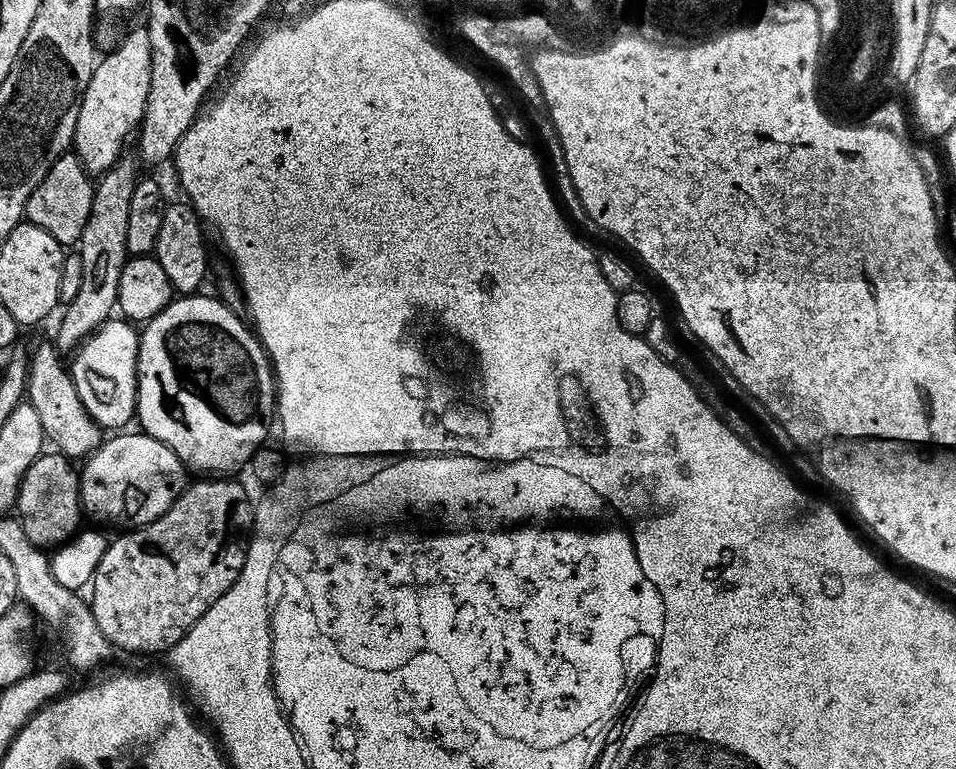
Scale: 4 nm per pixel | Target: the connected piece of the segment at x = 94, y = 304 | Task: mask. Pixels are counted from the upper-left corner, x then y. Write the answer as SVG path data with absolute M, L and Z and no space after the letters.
M122 155L112 168L106 169L95 181L92 189L90 218L86 218L86 226L78 241L82 258L82 286L74 302L63 309L64 317L54 337L54 343L61 353L68 354L79 348L117 311L118 278L122 276L124 263L130 258L126 250L126 217L130 215L130 197L134 194L138 179L138 160L135 155L132 156Z

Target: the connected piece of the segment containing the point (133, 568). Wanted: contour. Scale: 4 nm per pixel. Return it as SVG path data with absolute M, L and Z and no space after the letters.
M236 478L197 479L200 481L197 484L196 481L189 483L184 493L174 502L174 506L170 506L170 510L166 510L166 514L154 518L154 522L149 524L121 531L124 533L117 540L109 539L106 554L102 554L102 562L98 562L98 570L94 570L92 575L90 588L93 592L92 596L90 595L90 605L99 629L102 630L102 634L108 639L113 649L121 648L124 652L167 653L176 647L178 641L182 640L187 632L192 631L194 622L198 622L198 618L202 618L202 614L206 614L206 610L210 606L214 606L214 602L218 602L218 598L222 598L222 594L226 594L226 590L230 590L230 586L234 586L234 582L240 577L242 566L248 560L248 542L254 528L254 500L248 497L247 490L238 481L232 479Z

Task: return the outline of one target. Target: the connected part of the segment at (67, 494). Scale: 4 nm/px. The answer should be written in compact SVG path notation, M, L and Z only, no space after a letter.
M48 450L32 463L22 478L15 511L21 526L35 545L59 546L81 527L80 478L77 469L72 469L68 464L71 464L69 457Z

